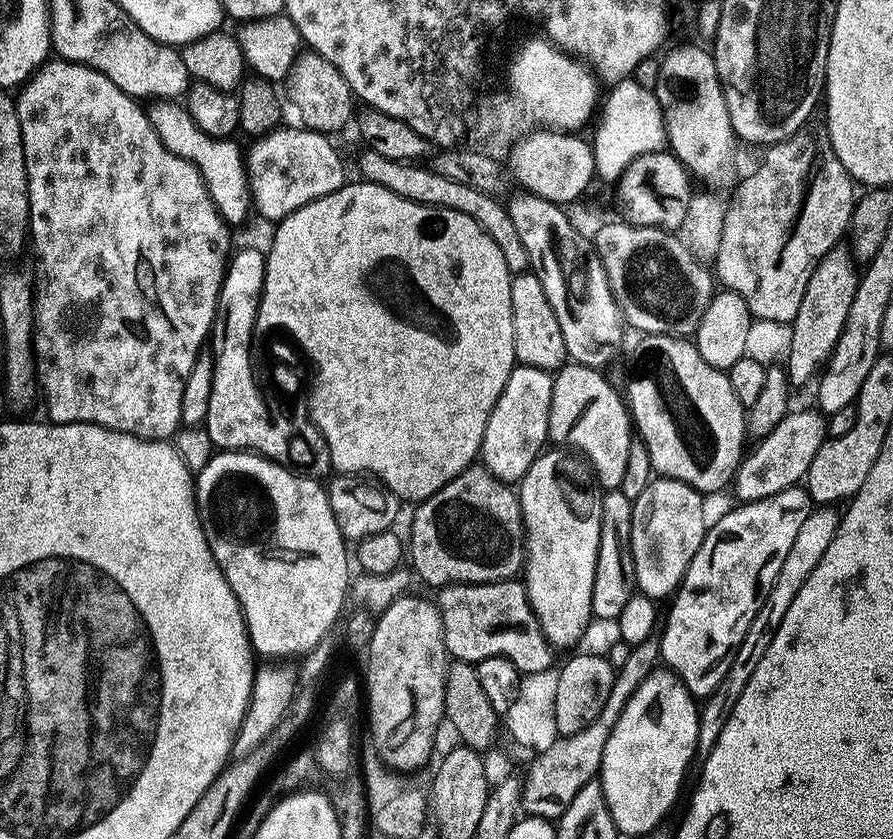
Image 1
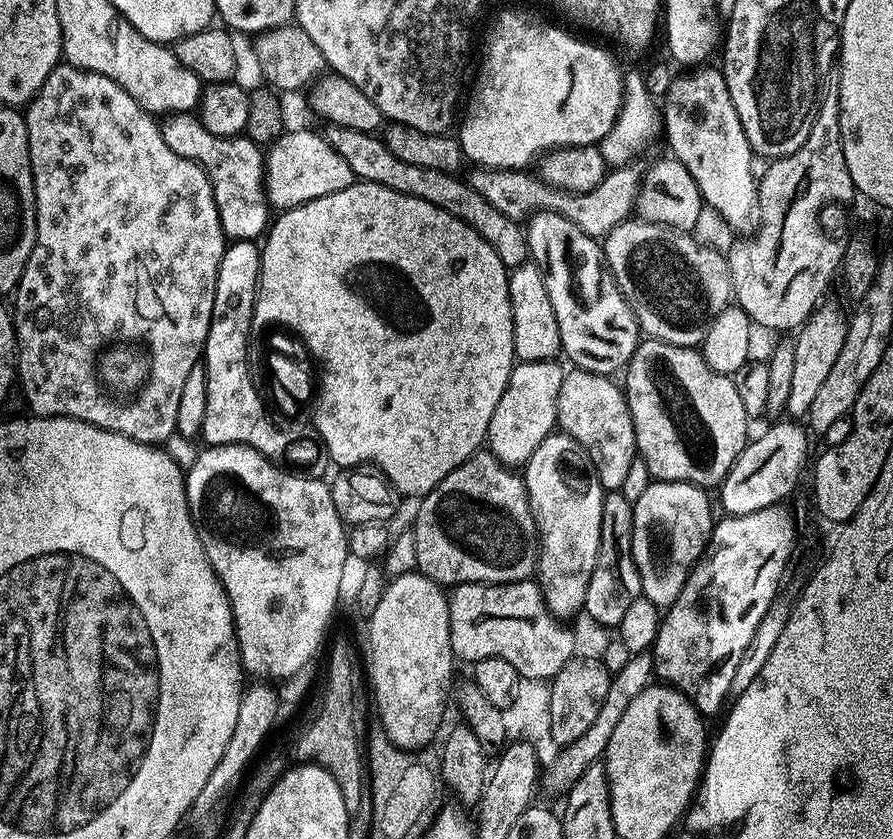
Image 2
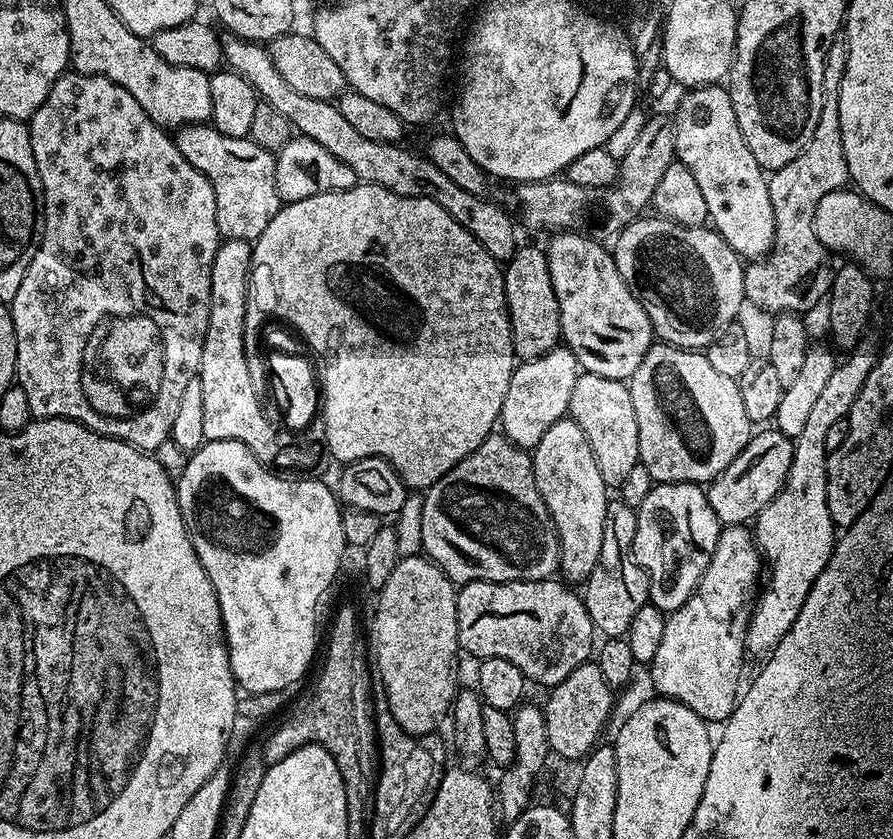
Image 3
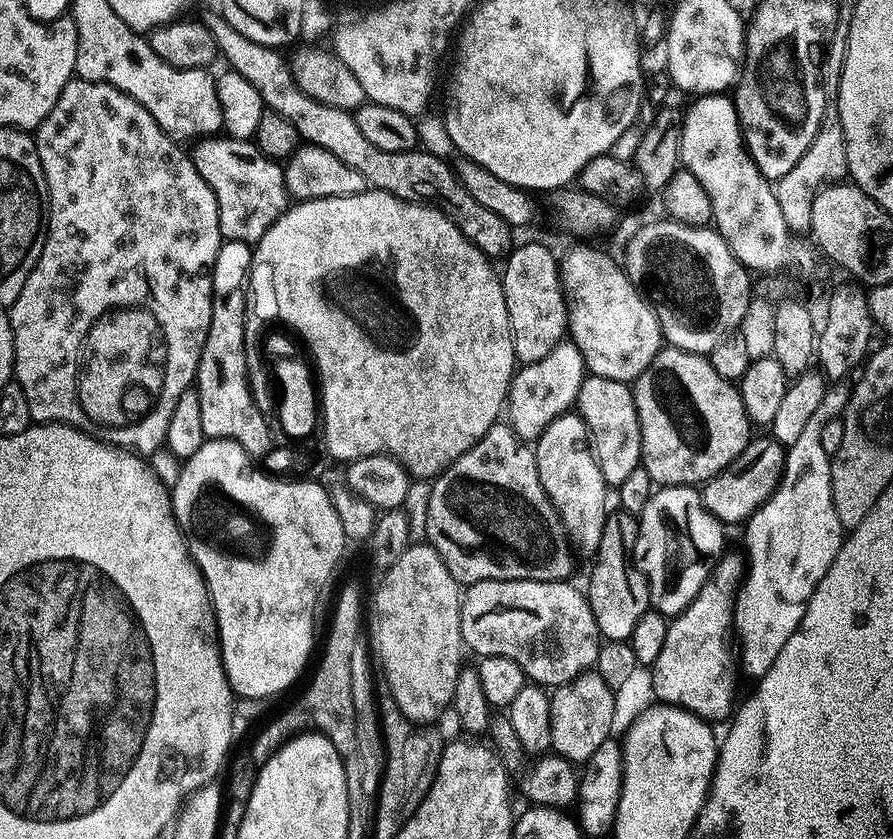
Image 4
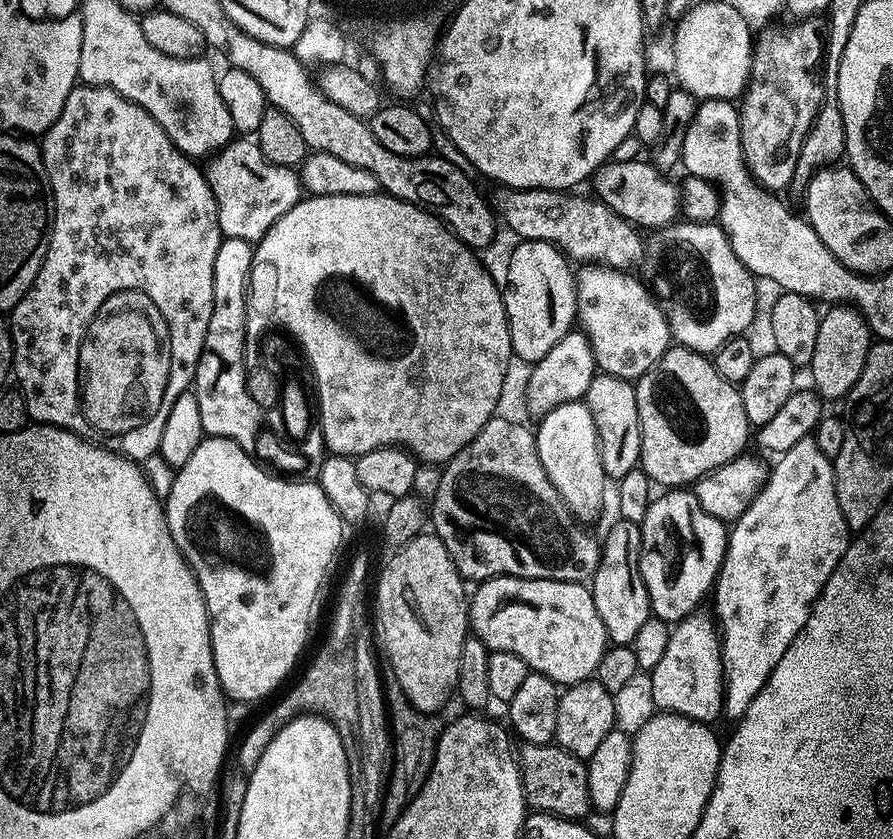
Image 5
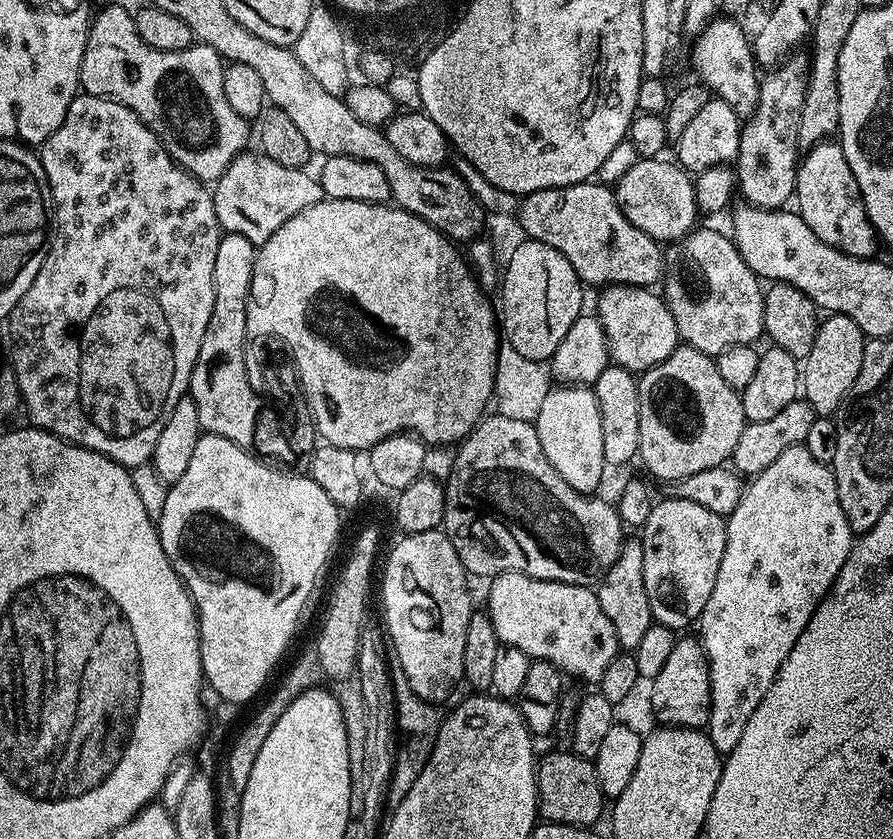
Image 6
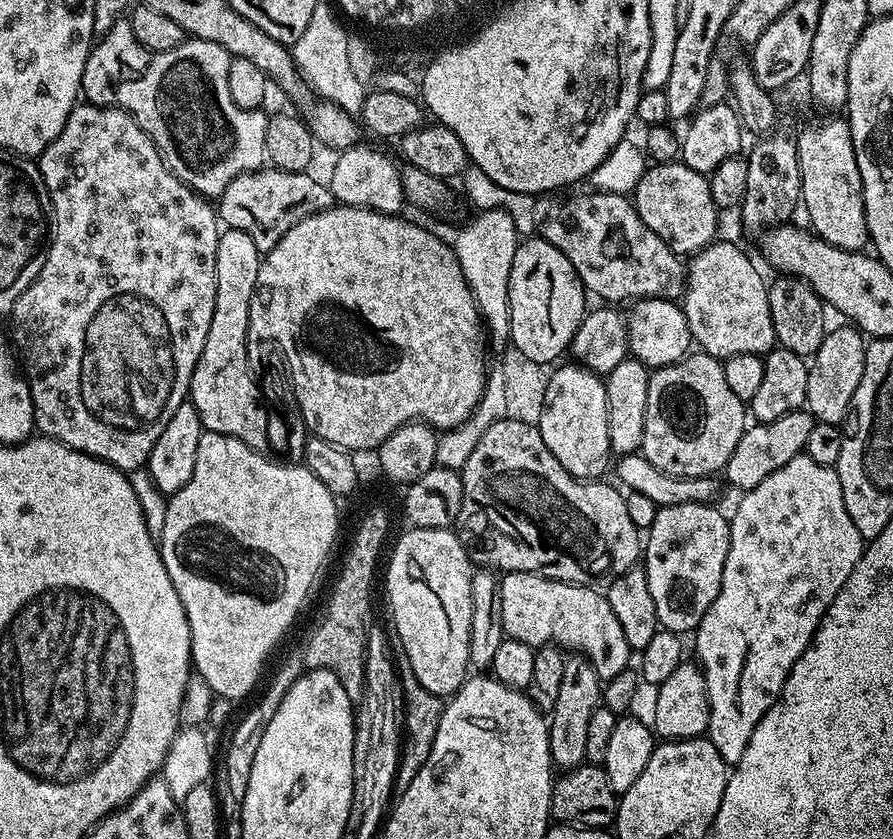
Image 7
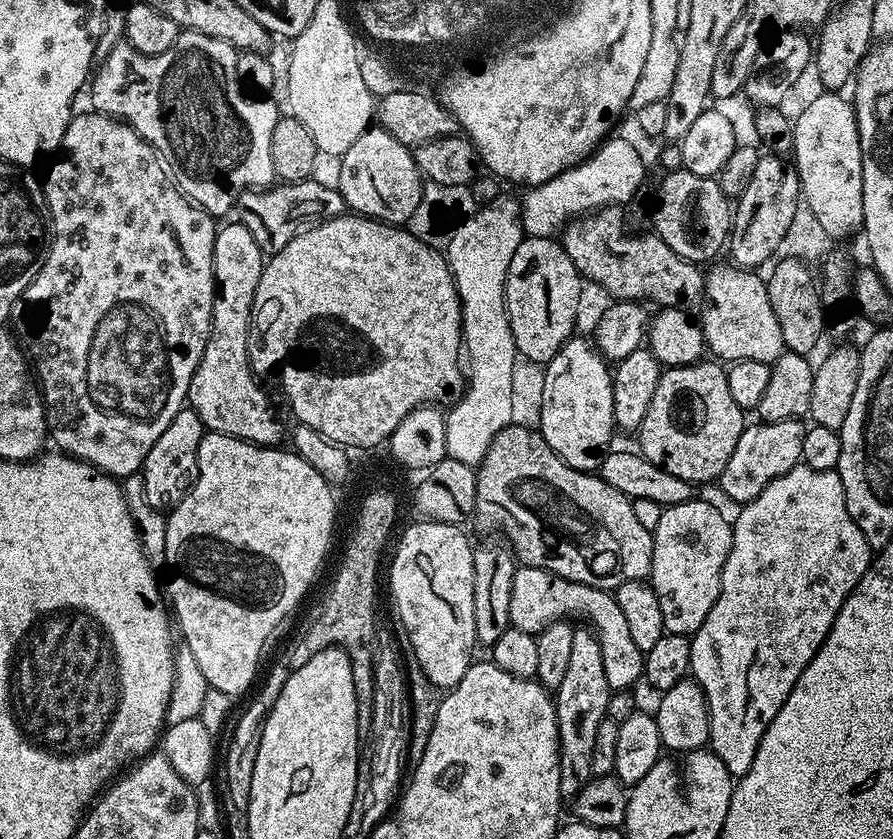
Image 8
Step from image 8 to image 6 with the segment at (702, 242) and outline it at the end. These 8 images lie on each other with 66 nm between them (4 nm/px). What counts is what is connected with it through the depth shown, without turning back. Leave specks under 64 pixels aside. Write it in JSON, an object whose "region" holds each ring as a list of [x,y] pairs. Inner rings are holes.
{"region":[[[665,158],[639,159],[614,184],[616,202],[626,218],[658,242],[679,242],[697,227],[696,186],[693,177],[679,163]]]}

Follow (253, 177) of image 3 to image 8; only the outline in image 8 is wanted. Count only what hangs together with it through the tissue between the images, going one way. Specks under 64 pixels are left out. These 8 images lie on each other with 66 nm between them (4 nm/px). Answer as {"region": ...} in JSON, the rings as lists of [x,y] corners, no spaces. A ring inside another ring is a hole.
{"region":[[[309,178],[276,182],[266,188],[243,192],[238,201],[239,223],[244,224],[250,234],[254,234],[254,242],[258,242],[266,254],[282,250],[297,232],[309,225],[345,215],[346,205],[339,188],[328,184],[319,184],[316,178]]]}

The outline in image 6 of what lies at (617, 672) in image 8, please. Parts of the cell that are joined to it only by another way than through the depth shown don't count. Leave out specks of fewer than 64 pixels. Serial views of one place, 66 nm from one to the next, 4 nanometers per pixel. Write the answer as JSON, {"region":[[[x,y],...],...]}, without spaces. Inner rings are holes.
{"region":[[[504,572],[500,576],[491,577],[489,584],[492,585],[488,588],[486,611],[501,645],[522,650],[522,654],[533,660],[550,662],[569,677],[577,676],[580,680],[592,682],[599,682],[603,678],[621,651],[614,626],[600,605],[599,595],[593,589],[591,592],[583,588],[583,583],[563,584],[557,580],[539,580],[525,572]]]}

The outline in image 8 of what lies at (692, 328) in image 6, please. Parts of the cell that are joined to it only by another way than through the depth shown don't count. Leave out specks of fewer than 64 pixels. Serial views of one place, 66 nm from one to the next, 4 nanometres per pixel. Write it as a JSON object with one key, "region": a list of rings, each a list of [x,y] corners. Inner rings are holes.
{"region":[[[747,268],[707,269],[704,277],[706,303],[698,316],[700,329],[704,331],[704,343],[720,362],[749,360],[773,365],[786,349],[782,342],[782,329],[774,318],[774,306],[770,306],[768,285],[763,275]]]}

